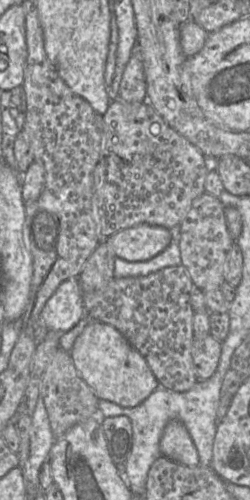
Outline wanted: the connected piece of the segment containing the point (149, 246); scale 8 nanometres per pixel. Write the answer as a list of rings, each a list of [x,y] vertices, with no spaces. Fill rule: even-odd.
[[[139,224],[118,231],[106,239],[115,257],[129,262],[149,260],[171,242],[173,231],[162,226]]]

